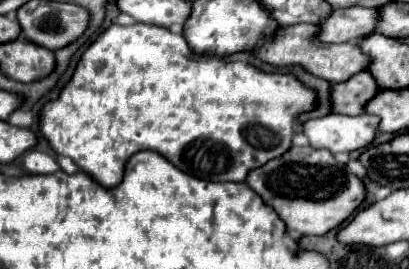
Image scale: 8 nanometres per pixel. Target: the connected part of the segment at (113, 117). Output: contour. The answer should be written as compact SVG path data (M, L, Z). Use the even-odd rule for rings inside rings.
M136 23L136 25L130 25L130 27L112 25L82 55L74 77L62 89L60 97L46 103L46 107L40 111L40 131L44 133L44 137L50 141L50 145L54 147L54 151L58 155L70 157L84 173L92 175L104 187L116 187L124 177L124 165L128 163L128 159L134 153L144 151L144 149L150 149L150 151L156 151L156 153L164 155L170 163L174 163L184 173L190 173L192 177L206 179L206 181L234 181L234 183L240 183L240 181L246 181L246 177L252 169L258 169L260 165L268 163L272 157L280 157L290 149L292 137L296 133L294 125L296 125L298 117L302 113L308 113L308 111L316 109L316 105L318 105L316 91L306 87L304 83L300 83L290 73L284 73L284 75L282 73L264 73L264 71L260 71L258 67L254 67L250 63L226 61L226 59L220 59L220 57L206 57L206 55L194 53L180 33L172 33L166 27L156 27L156 25L146 25L146 23Z

